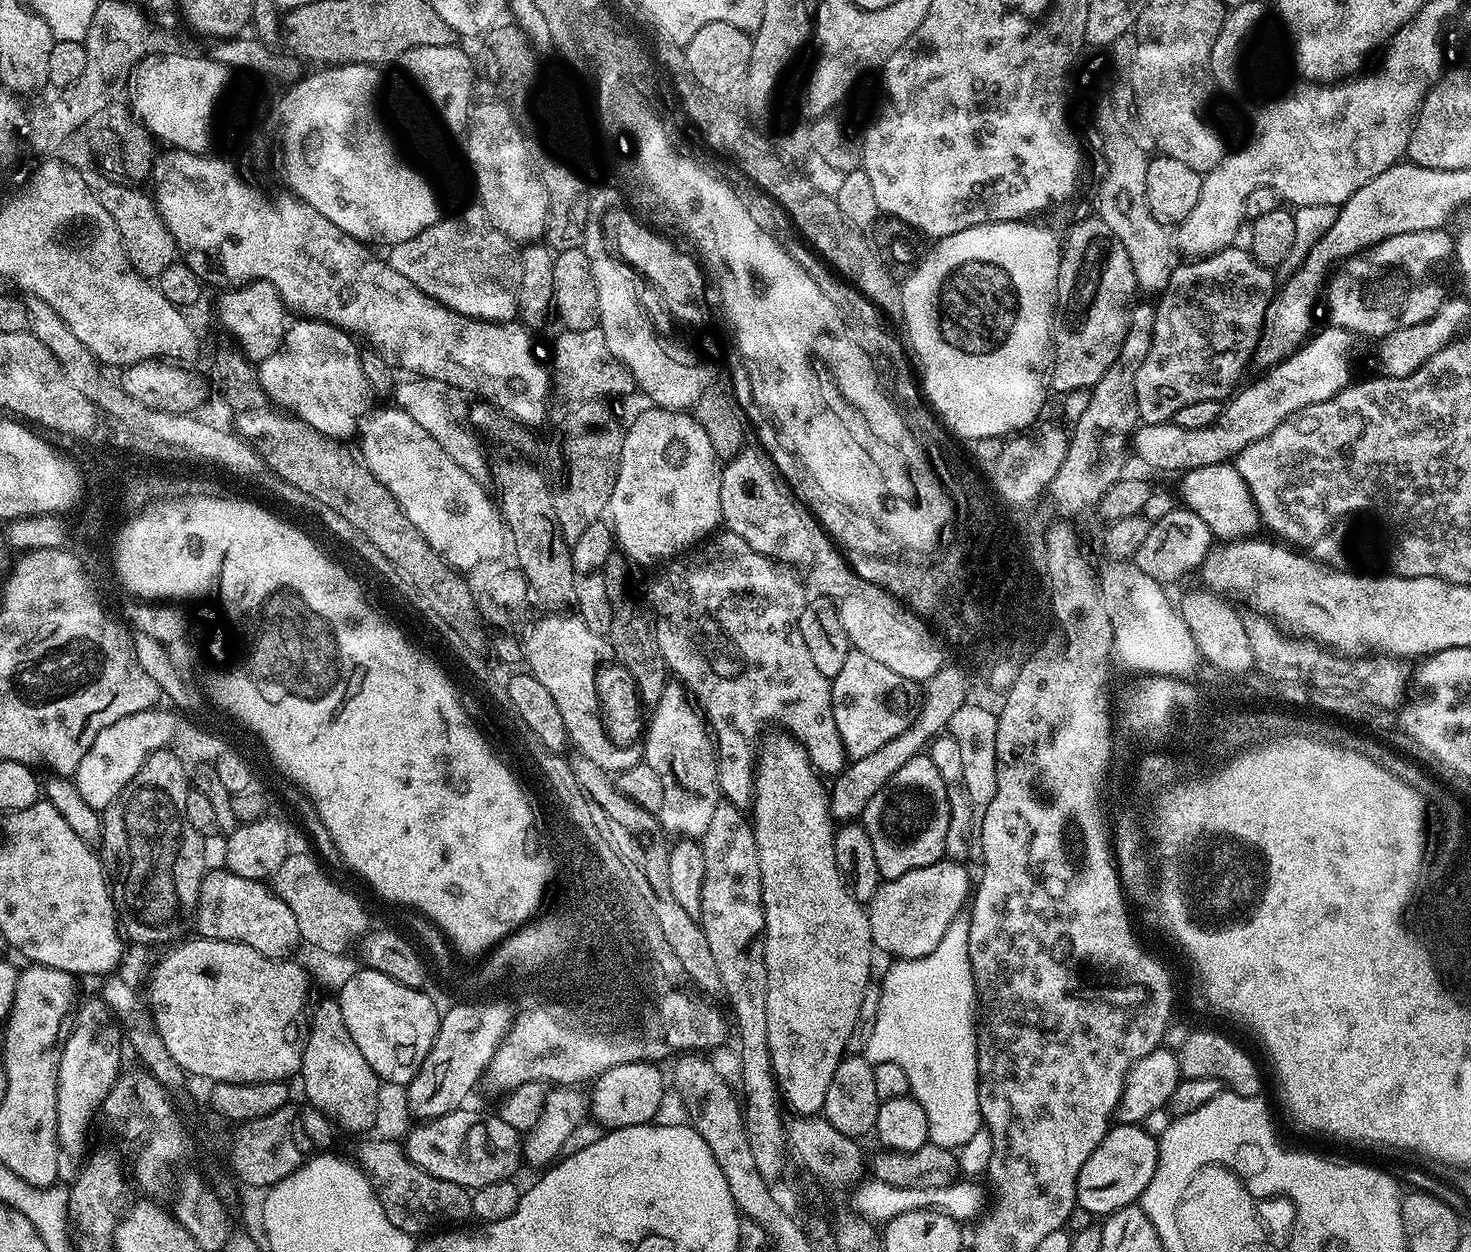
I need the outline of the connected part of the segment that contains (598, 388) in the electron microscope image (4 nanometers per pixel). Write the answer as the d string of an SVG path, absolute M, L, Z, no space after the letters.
M599 326L590 330L564 330L552 348L554 372L560 375L560 388L572 402L585 400L607 401L608 396L628 396L636 388L632 371L606 346L606 338Z

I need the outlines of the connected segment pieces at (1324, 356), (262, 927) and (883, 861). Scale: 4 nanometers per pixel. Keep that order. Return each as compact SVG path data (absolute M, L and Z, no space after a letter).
M1327 327L1320 333L1317 331L1291 356L1267 369L1262 380L1256 381L1249 388L1241 387L1221 407L1220 417L1210 426L1202 430L1182 430L1182 426L1171 422L1141 423L1134 434L1135 455L1137 452L1150 467L1160 472L1177 474L1190 468L1226 464L1235 461L1237 454L1246 450L1246 446L1252 442L1266 438L1270 430L1277 428L1298 410L1334 398L1353 379L1351 360L1354 336L1344 328Z
M219 867L204 873L198 894L195 931L205 940L245 944L271 960L289 959L292 951L302 944L294 910L290 910L290 906L286 906L286 902L282 902L282 898L267 883L242 878L229 872L227 867Z
M921 754L908 762L872 798L862 815L866 834L874 845L874 859L884 880L897 880L910 870L945 859L948 799L946 786L931 755Z

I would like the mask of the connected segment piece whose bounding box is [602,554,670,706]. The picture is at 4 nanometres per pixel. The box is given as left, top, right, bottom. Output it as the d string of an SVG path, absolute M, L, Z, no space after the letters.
M619 555L609 557L607 564L602 569L606 582L606 591L613 606L613 621L606 640L610 645L616 663L621 664L634 678L636 688L640 692L640 699L645 705L655 706L662 698L664 687L670 682L668 663L662 658L662 650L658 650L656 633L649 617L636 616L636 604L624 597L624 564Z

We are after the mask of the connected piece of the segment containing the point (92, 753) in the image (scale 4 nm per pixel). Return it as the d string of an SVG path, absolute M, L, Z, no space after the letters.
M159 707L147 708L145 712L118 718L114 726L106 726L106 730L94 738L94 746L86 750L86 758L78 762L78 770L74 774L78 794L82 794L86 803L98 810L110 807L120 791L135 781L138 770L148 757L167 749L175 741L177 717L160 711Z

